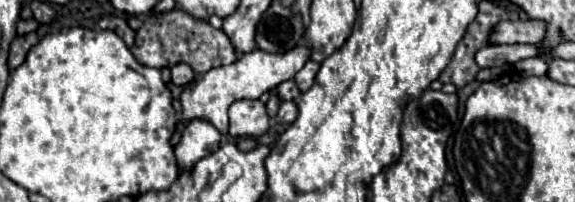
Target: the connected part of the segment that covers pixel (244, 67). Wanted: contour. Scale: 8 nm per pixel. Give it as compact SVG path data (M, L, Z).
M299 45L291 51L285 51L283 55L271 55L267 51L261 51L261 49L255 49L251 53L245 53L241 55L235 63L231 65L221 65L221 67L213 67L211 71L207 73L201 73L197 75L183 91L181 95L181 105L183 105L183 117L177 125L177 131L171 139L173 145L179 143L181 139L181 133L187 125L189 119L207 119L211 121L221 133L227 133L227 109L231 103L239 101L239 99L259 99L265 91L271 91L275 85L291 79L303 65L305 61L309 59L311 55L311 49L307 45Z

